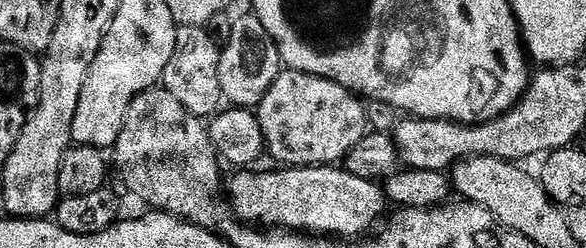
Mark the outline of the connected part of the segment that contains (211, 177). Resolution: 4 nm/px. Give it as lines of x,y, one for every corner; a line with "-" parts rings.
143,90
132,99
124,113
114,153
121,180
142,201
149,202
153,211
197,224
211,220
212,193
220,180
221,163
201,119
178,104
170,91

